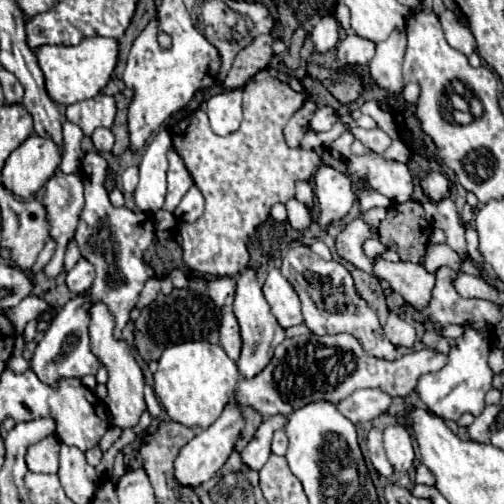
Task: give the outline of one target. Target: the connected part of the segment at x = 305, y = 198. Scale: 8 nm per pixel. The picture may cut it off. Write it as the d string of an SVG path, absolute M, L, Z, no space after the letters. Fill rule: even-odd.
M297 182L297 196L295 196L295 198L297 198L299 202L303 202L307 208L311 208L311 206L313 206L313 200L315 200L311 184L309 184L309 182Z

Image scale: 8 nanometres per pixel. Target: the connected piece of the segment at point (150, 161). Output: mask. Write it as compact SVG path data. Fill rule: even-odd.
M159 130L153 142L147 146L139 164L139 184L135 188L135 204L141 212L153 216L163 208L167 182L167 152L171 148L171 136L167 130Z

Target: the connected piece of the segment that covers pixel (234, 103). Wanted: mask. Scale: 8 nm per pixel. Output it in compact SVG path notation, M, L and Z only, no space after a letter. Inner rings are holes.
M227 90L215 94L207 102L207 116L211 128L219 136L227 136L241 126L241 90Z

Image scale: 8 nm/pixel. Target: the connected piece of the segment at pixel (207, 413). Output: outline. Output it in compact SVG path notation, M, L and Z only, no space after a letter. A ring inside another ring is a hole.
M185 342L171 346L161 356L159 370L155 372L155 394L171 420L205 430L221 416L223 406L235 394L237 382L239 370L219 344Z

